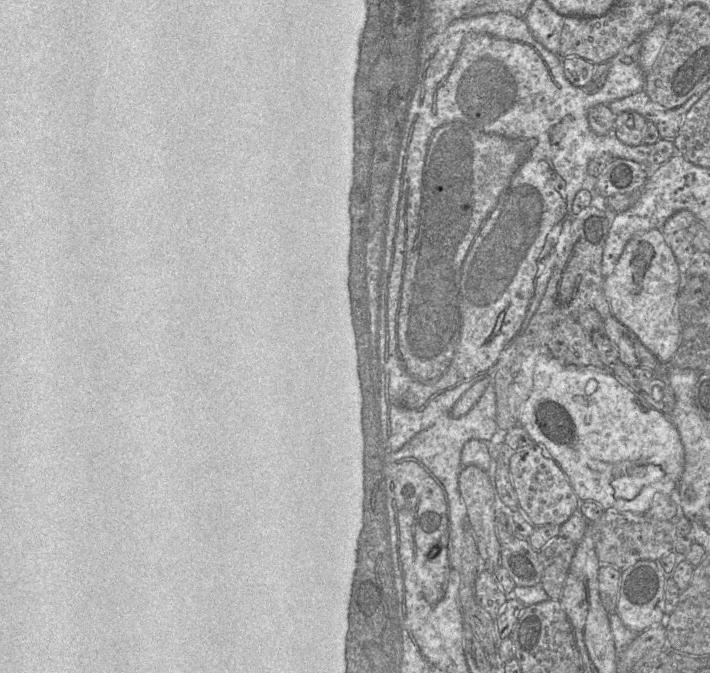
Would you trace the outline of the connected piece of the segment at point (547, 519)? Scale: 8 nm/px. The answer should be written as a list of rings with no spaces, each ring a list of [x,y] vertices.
[[[539,445],[510,452],[509,472],[516,492],[519,511],[537,527],[547,524],[562,525],[578,512],[580,500],[574,493],[567,477]]]

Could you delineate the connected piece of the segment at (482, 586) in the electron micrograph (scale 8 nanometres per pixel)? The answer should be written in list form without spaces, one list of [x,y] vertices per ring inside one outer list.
[[[481,571],[474,584],[477,604],[493,618],[499,614],[507,601],[507,595],[500,588],[493,571]]]

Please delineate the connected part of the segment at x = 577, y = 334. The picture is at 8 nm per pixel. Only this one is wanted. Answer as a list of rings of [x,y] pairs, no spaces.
[[[576,317],[555,324],[550,333],[548,349],[552,356],[566,366],[608,369],[600,359],[591,336],[581,327]]]

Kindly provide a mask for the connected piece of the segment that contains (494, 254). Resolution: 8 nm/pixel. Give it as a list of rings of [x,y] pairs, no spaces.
[[[504,12],[464,18],[451,23],[445,29],[422,40],[420,44],[419,69],[415,85],[415,91],[409,108],[407,120],[403,129],[399,159],[393,180],[392,193],[389,205],[389,217],[387,224],[386,250],[383,260],[382,276],[381,276],[380,321],[379,321],[380,355],[382,355],[382,366],[385,368],[386,364],[386,372],[387,372],[386,402],[388,405],[388,412],[389,412],[389,437],[387,440],[389,453],[394,453],[400,450],[414,436],[434,425],[441,417],[445,415],[450,415],[450,411],[457,403],[457,401],[476,382],[486,377],[491,377],[493,379],[494,374],[499,369],[499,367],[496,367],[497,360],[499,359],[502,352],[505,350],[505,348],[509,345],[509,343],[520,332],[522,323],[526,317],[529,303],[535,292],[535,284],[538,278],[538,265],[542,253],[544,253],[545,251],[548,251],[549,253],[551,251],[557,251],[556,240],[559,239],[559,237],[557,237],[557,233],[571,232],[571,221],[572,218],[575,217],[575,214],[573,212],[573,201],[577,192],[583,189],[583,183],[586,177],[588,176],[587,166],[589,161],[601,154],[609,154],[612,158],[624,158],[628,160],[633,160],[642,165],[642,167],[644,168],[644,166],[647,165],[661,165],[665,163],[667,160],[669,160],[675,154],[676,148],[674,146],[673,140],[665,140],[660,138],[660,140],[658,140],[654,144],[643,143],[637,146],[630,146],[621,142],[613,133],[608,133],[606,135],[599,135],[593,132],[593,130],[589,126],[587,113],[591,107],[599,104],[608,105],[612,101],[625,98],[640,90],[644,90],[646,82],[646,73],[644,73],[639,63],[640,50],[641,50],[641,42],[636,41],[631,45],[629,45],[627,48],[623,49],[612,59],[607,61],[609,62],[610,67],[605,83],[601,88],[598,89],[597,92],[589,94],[583,88],[576,87],[567,80],[567,78],[564,75],[562,58],[560,58],[557,54],[554,54],[548,49],[546,49],[541,43],[539,43],[533,37],[529,29],[529,26],[524,18],[518,18]]]

